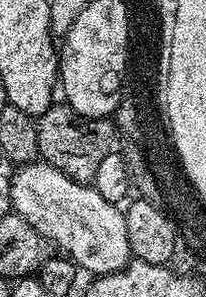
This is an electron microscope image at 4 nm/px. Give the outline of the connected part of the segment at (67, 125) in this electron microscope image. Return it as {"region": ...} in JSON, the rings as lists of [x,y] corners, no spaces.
{"region":[[[64,101],[54,102],[52,107],[48,107],[36,120],[36,125],[40,158],[76,183],[86,185],[92,184],[103,157],[114,150],[113,138],[115,141],[119,135],[112,118],[83,117]]]}

